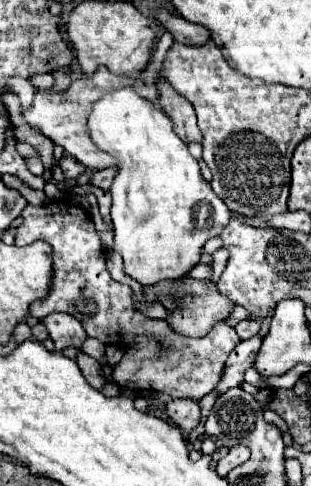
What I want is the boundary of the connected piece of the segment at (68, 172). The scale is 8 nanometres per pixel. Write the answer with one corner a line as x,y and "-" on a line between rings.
63,156
59,160
59,166
61,166
61,170
63,170
67,180
75,180
75,178
79,178
87,170
81,162
75,162
75,158
71,158
71,156

